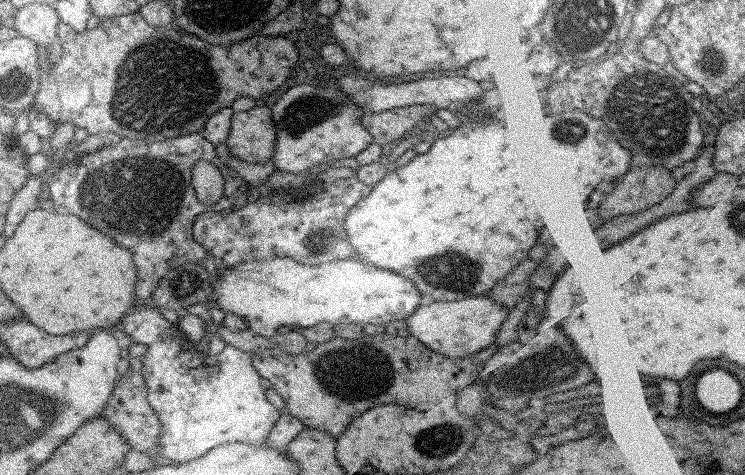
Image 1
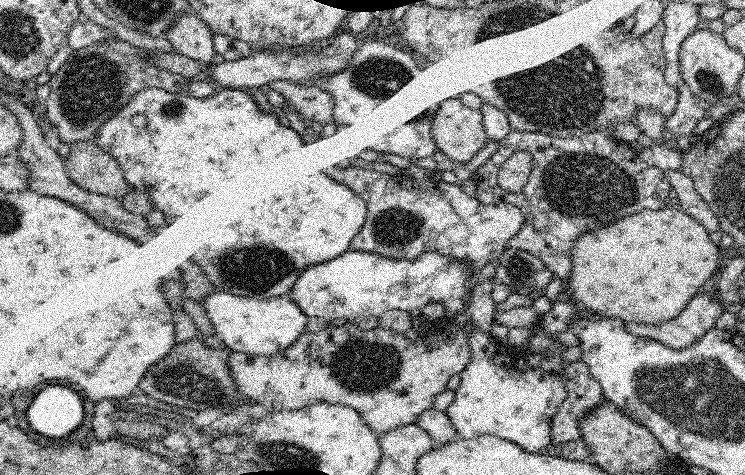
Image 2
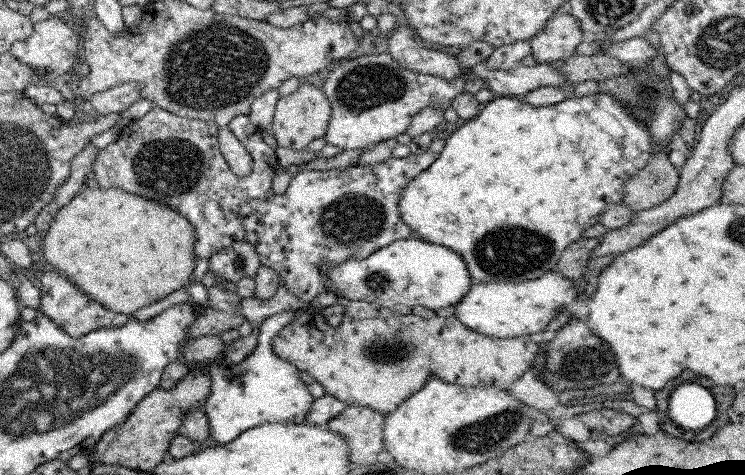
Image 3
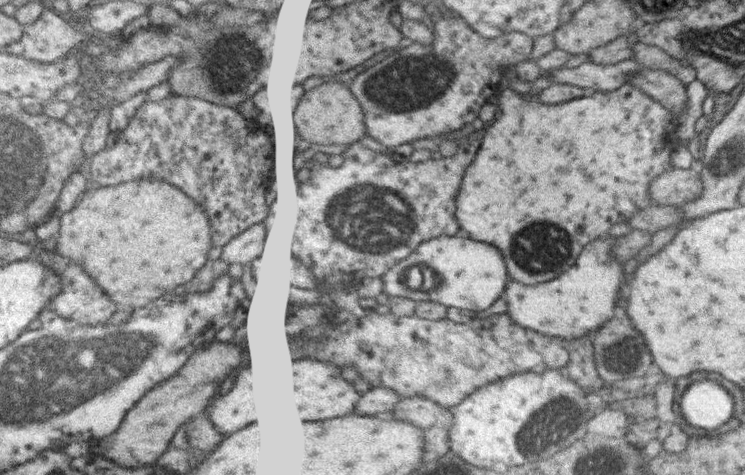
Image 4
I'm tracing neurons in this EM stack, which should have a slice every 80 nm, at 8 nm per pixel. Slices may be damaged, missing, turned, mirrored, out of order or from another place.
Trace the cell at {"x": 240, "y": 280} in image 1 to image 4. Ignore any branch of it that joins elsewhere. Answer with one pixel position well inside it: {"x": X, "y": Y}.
{"x": 455, "y": 272}

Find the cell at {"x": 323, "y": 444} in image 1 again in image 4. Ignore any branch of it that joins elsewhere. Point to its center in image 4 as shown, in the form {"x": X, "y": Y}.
{"x": 435, "y": 419}

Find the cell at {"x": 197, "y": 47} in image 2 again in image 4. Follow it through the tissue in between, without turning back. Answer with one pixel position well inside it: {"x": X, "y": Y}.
{"x": 608, "y": 17}

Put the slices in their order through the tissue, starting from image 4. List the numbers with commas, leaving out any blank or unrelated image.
4, 3, 2, 1

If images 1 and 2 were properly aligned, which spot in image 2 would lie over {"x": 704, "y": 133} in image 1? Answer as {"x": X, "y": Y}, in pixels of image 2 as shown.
{"x": 39, "y": 115}

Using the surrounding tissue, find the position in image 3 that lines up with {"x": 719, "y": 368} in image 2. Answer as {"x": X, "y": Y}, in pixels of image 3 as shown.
{"x": 28, "y": 363}

